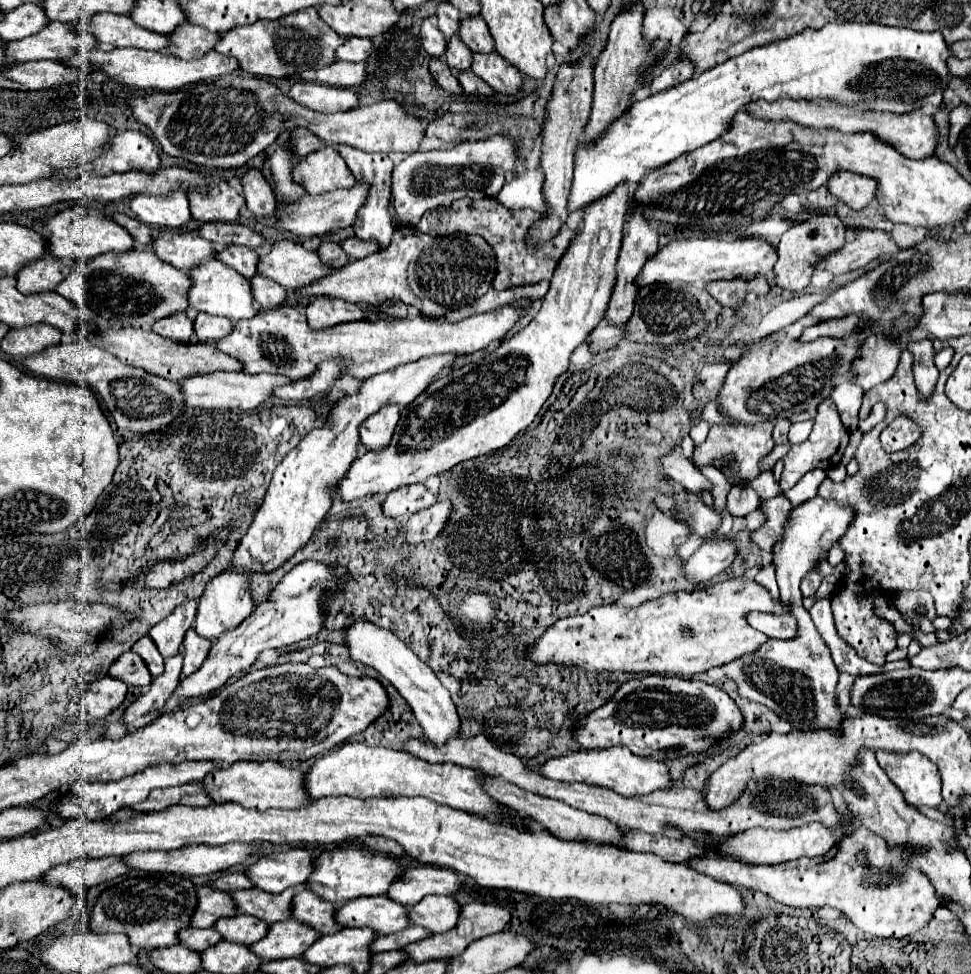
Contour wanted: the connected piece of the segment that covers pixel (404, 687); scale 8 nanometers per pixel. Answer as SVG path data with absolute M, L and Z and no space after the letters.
M356 619L346 629L346 645L348 645L350 657L354 661L376 669L386 681L390 681L398 689L398 693L412 707L414 717L418 719L420 727L424 729L424 737L432 745L444 745L444 741L450 741L452 737L460 737L462 721L460 721L460 717L456 713L456 707L454 707L454 703L450 699L448 689L442 687L442 683L434 675L434 671L428 665L424 665L404 645L404 641L400 641L400 637L396 637L388 629L382 629L382 627L370 623L366 619Z

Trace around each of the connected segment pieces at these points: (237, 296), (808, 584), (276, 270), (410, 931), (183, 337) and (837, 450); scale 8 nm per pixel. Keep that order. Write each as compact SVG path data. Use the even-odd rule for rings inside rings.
M210 257L208 261L202 261L200 265L196 265L196 269L190 269L188 277L192 281L188 289L188 303L194 311L222 315L222 317L228 317L230 321L240 321L256 315L256 305L252 301L248 279L236 273L234 269L230 269L228 265Z
M812 569L804 579L802 579L802 591L816 591L820 585L822 577L816 573L816 569Z
M290 239L276 241L266 255L260 255L256 269L260 275L270 277L288 291L304 287L332 273L330 267L324 267L320 263L316 253Z
M410 925L408 929L404 929L404 933L396 933L396 939L398 939L398 945L404 947L408 943L414 943L414 941L420 941L424 937L428 937L430 931L426 931L424 927L418 927L418 925Z
M176 313L176 315L168 315L162 317L160 321L154 321L152 331L172 339L172 341L190 341L194 329L192 329L192 321L188 319L186 313Z
M824 401L818 405L818 415L814 419L814 429L810 433L810 437L804 441L804 443L798 443L798 445L792 445L790 453L784 457L784 471L782 471L782 477L780 477L780 487L782 491L788 491L792 489L808 471L812 469L832 469L840 463L842 459L842 453L848 445L848 429L842 425L840 421L840 413L834 405L834 401Z

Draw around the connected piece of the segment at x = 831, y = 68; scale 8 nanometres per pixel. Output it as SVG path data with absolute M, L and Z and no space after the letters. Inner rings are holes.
M828 23L824 25L822 29L804 29L802 33L798 35L792 35L788 39L780 39L780 41L774 41L774 43L768 43L768 45L762 45L762 47L752 47L748 49L746 53L738 55L738 57L732 57L728 59L726 63L722 65L716 65L712 69L706 69L704 73L680 83L680 85L674 85L672 89L664 89L664 93L654 93L642 101L636 101L634 105L630 105L630 109L620 117L616 119L608 131L592 145L592 147L586 147L582 145L578 151L576 151L576 161L574 161L574 181L572 181L572 193L570 193L570 199L568 199L568 209L574 211L574 209L582 209L586 207L588 203L596 201L598 197L610 193L618 183L622 181L630 181L630 183L638 183L650 169L654 167L660 167L664 163L670 163L672 159L684 155L684 153L690 153L714 139L718 139L724 131L728 131L732 127L732 121L734 121L734 115L746 107L748 103L752 101L758 101L758 99L764 99L764 101L778 101L778 99L794 99L794 101L816 101L816 99L822 99L822 101L830 101L830 103L840 103L840 105L850 105L850 107L858 107L862 111L890 111L890 113L910 113L910 111L916 111L920 109L922 105L940 105L942 103L942 93L944 93L944 87L950 79L950 73L946 69L946 59L948 59L950 51L948 51L948 45L942 41L940 33L922 33L922 31L914 31L914 29L904 29L904 27L890 27L890 25L880 25L880 23Z

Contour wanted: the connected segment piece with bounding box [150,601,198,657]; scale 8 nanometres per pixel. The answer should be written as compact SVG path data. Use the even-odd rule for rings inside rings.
M186 601L184 605L178 605L164 621L150 629L150 637L154 639L162 657L172 657L178 653L184 633L192 627L196 617L196 605L198 601Z

